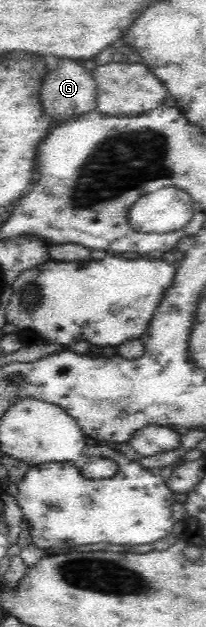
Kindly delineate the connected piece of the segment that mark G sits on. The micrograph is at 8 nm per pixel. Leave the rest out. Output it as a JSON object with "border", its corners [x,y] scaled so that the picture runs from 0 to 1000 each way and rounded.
{"border":[[[335,93],[286,96],[277,108],[228,112],[228,118],[209,124],[199,163],[209,163],[209,172],[218,172],[218,179],[238,179],[243,187],[340,185],[354,188],[403,182],[403,179],[461,175],[466,144],[442,115],[413,105],[393,105],[393,99],[374,99],[374,96],[335,96]]]}

